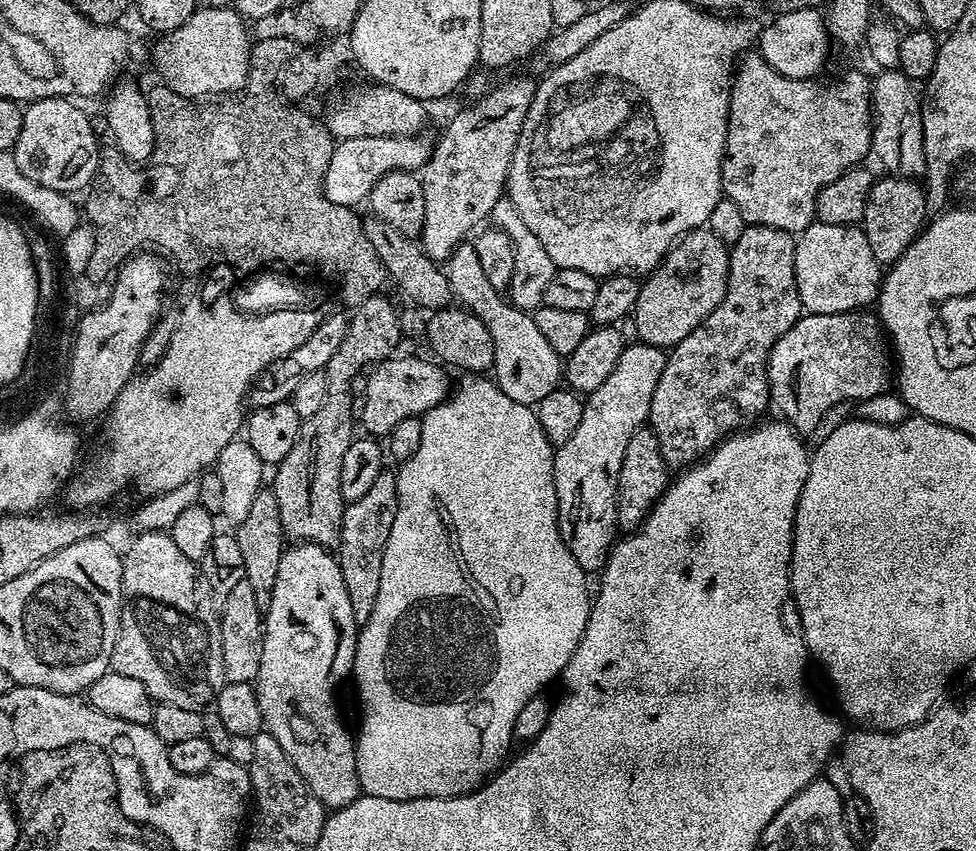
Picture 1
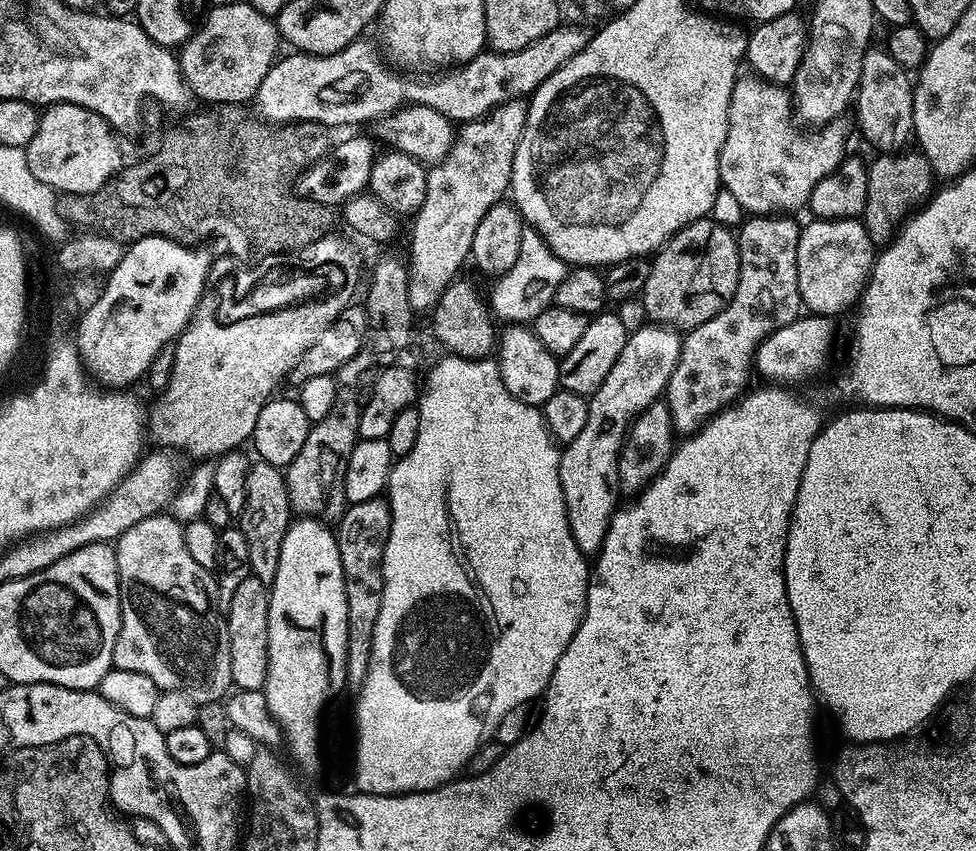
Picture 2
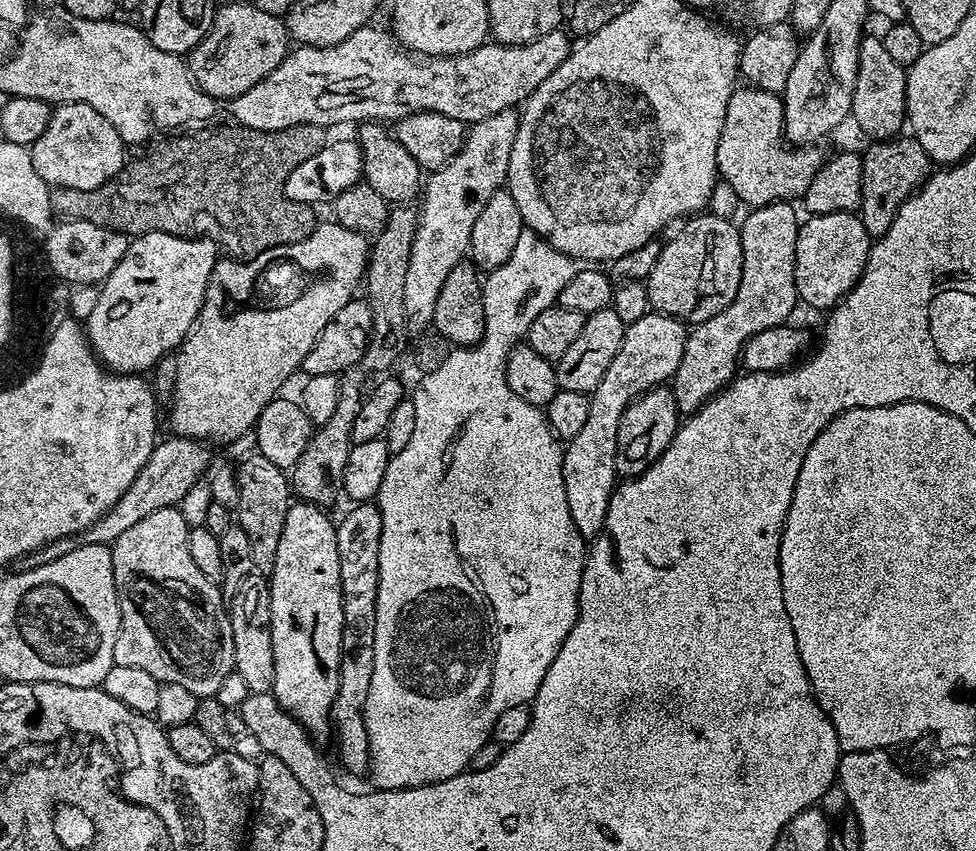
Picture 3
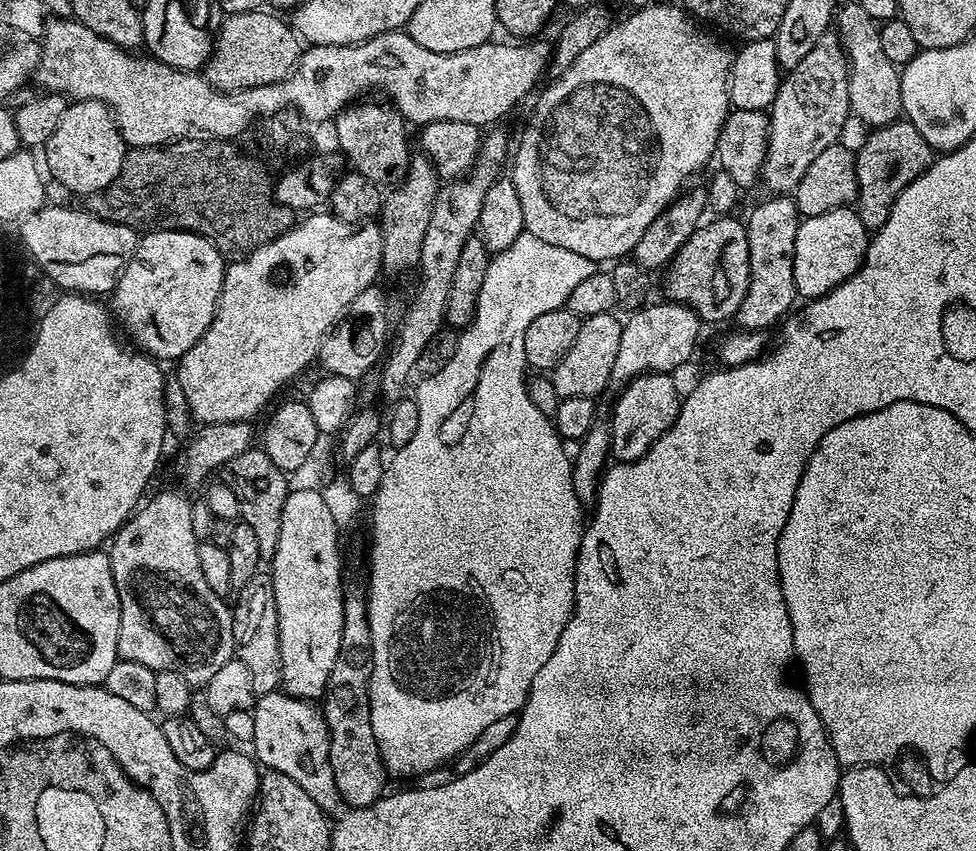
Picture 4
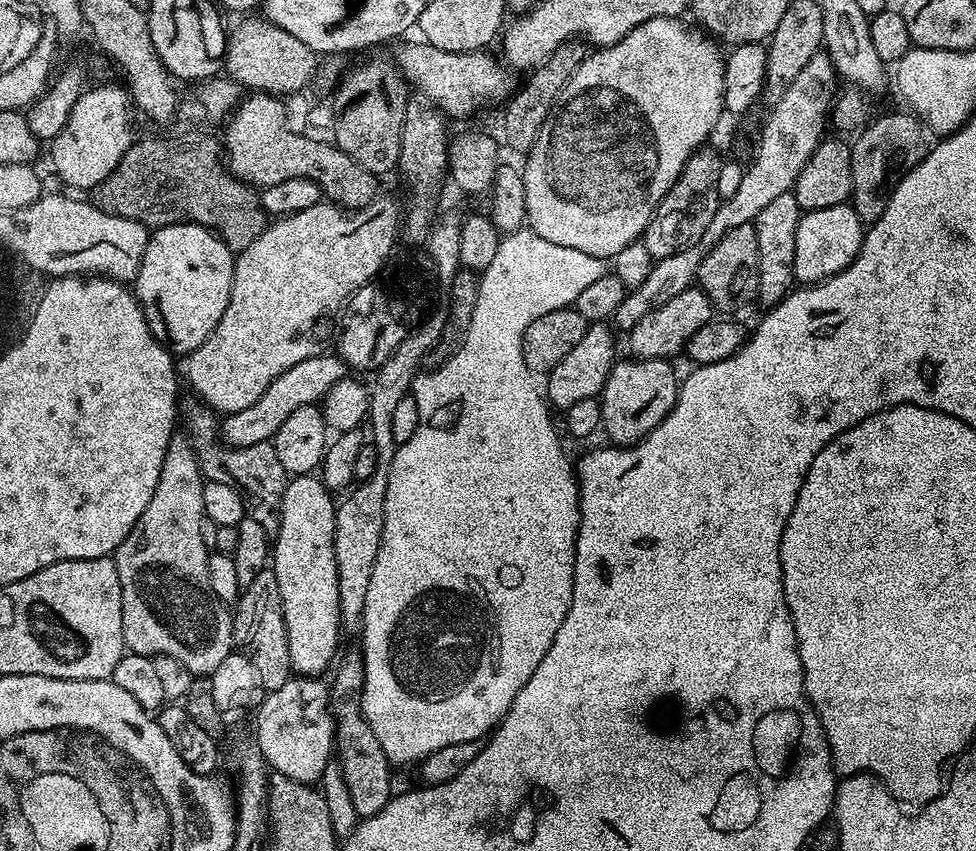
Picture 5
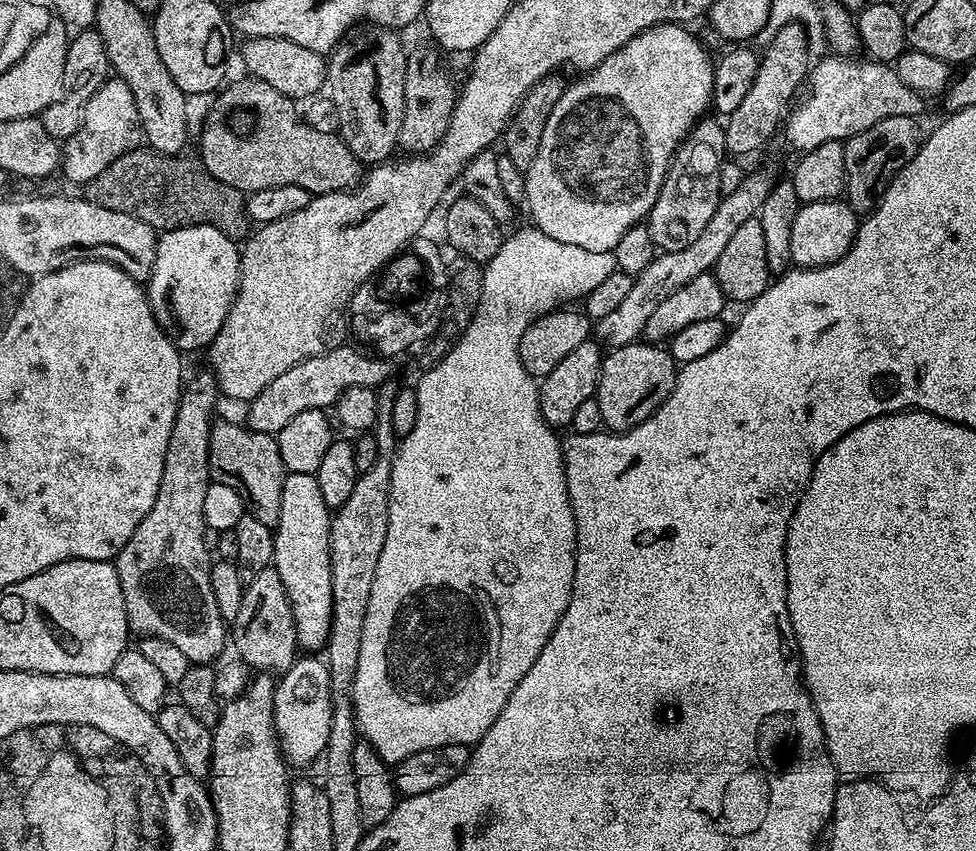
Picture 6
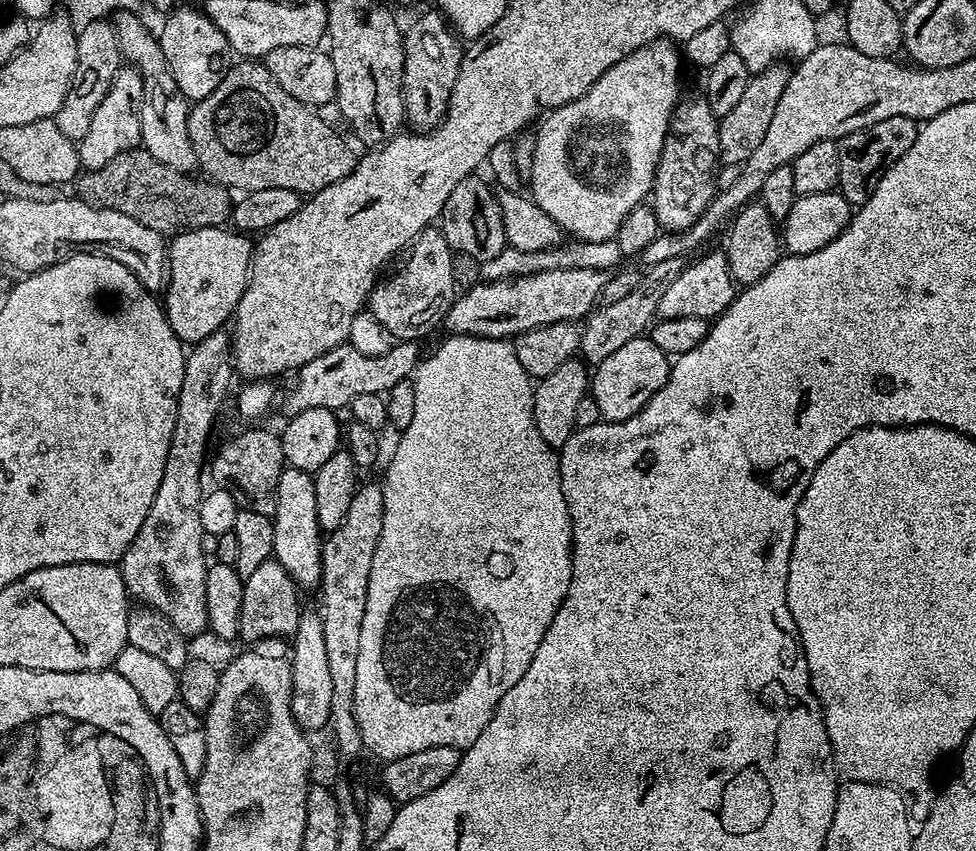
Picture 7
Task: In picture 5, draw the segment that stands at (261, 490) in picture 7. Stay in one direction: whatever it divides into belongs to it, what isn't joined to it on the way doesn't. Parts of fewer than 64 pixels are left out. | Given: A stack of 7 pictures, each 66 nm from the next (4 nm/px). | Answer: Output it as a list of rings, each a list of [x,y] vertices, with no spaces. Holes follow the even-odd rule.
[[[195,394],[181,395],[178,400],[178,420],[183,431],[187,433],[192,441],[192,449],[196,451],[196,457],[200,460],[200,472],[205,481],[223,482],[225,486],[234,486],[242,498],[245,516],[254,518],[254,522],[262,525],[269,538],[275,538],[280,529],[280,507],[284,497],[284,485],[286,473],[282,462],[278,462],[278,454],[271,442],[259,444],[258,446],[246,446],[245,448],[230,448],[225,446],[217,432],[218,416],[213,409],[209,408],[199,396]]]

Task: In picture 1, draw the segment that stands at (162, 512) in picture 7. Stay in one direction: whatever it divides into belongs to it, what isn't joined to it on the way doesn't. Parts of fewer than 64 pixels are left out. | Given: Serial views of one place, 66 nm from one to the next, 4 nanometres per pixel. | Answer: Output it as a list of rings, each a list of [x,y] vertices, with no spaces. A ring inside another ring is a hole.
[[[147,532],[142,534],[123,553],[124,562],[124,607],[120,613],[120,633],[114,642],[114,650],[110,654],[109,669],[123,676],[134,678],[146,686],[146,690],[152,695],[153,701],[170,706],[182,706],[186,710],[204,710],[215,701],[224,687],[224,667],[222,666],[222,630],[220,629],[220,614],[218,611],[217,597],[212,595],[210,582],[201,572],[197,561],[186,558],[178,546],[174,546],[174,538],[168,532]]]

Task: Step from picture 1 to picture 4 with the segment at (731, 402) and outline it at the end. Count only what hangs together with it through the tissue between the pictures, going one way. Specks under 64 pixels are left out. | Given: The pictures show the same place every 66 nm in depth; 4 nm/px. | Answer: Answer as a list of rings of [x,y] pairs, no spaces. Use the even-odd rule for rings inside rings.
[[[772,194],[767,198],[746,216],[750,286],[734,317],[735,323],[740,323],[737,325],[744,330],[768,330],[771,324],[779,325],[793,311],[792,303],[798,300],[794,286],[794,238],[802,217],[791,195]]]

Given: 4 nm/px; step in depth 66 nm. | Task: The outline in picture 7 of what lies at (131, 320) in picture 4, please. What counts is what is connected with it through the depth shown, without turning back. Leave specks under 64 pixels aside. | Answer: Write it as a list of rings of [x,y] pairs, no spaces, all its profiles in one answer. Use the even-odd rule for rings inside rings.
[[[198,226],[171,237],[162,307],[174,334],[185,345],[197,344],[202,338],[221,331],[233,319],[248,285],[253,247],[247,235],[224,226]]]

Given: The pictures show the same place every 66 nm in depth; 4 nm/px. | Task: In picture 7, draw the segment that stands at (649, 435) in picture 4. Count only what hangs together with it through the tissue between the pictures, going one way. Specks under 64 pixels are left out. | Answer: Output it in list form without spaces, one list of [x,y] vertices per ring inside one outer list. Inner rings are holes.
[[[647,335],[626,342],[616,353],[595,365],[590,376],[590,394],[605,423],[621,424],[637,415],[649,399],[669,380],[671,359]]]

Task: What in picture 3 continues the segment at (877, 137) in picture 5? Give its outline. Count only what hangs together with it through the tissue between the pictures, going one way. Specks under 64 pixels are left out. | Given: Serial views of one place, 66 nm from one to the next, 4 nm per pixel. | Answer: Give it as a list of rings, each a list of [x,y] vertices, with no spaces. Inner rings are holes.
[[[897,138],[873,143],[872,149],[863,153],[864,169],[862,170],[862,202],[858,213],[862,226],[866,226],[868,235],[879,238],[890,230],[898,210],[928,181],[930,161],[926,150],[914,138]]]

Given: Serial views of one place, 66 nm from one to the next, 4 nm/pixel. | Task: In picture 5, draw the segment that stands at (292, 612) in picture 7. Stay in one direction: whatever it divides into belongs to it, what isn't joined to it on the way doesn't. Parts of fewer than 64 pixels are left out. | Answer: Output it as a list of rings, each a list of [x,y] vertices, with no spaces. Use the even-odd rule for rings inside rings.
[[[266,570],[258,574],[258,578],[250,582],[250,586],[242,589],[240,598],[234,605],[232,642],[235,651],[245,655],[258,669],[265,693],[286,686],[286,682],[293,679],[290,646],[286,642],[286,622],[282,610],[282,598],[275,572]]]

